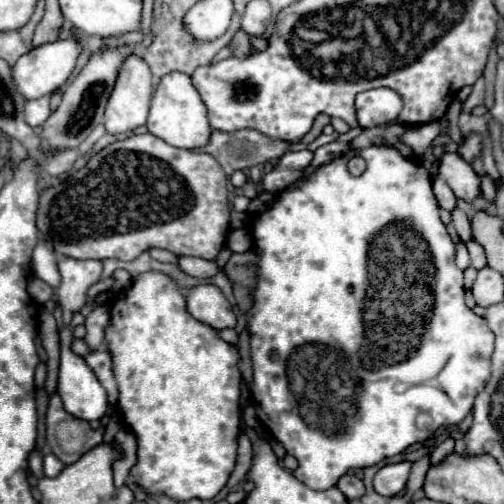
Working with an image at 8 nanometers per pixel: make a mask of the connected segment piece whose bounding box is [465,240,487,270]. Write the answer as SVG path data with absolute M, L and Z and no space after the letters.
M467 240L465 242L465 246L467 246L467 250L469 250L469 256L471 256L471 266L473 268L483 268L487 262L485 262L485 252L483 252L483 248L475 242L475 240Z

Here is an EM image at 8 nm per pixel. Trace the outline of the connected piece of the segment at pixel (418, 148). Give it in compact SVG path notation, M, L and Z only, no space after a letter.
M431 122L431 124L423 124L419 128L407 130L403 136L403 142L407 146L411 146L417 156L423 156L437 136L439 136L439 124Z

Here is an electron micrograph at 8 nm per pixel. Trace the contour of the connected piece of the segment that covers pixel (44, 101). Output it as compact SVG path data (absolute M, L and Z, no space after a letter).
M43 96L39 100L29 100L25 104L25 120L29 126L41 126L43 120L51 114L51 96Z

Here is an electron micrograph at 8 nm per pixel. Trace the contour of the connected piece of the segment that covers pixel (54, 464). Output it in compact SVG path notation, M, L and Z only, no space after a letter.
M47 454L47 456L45 456L43 470L45 470L45 476L47 476L47 478L55 478L55 476L63 470L63 462L61 462L55 454Z

